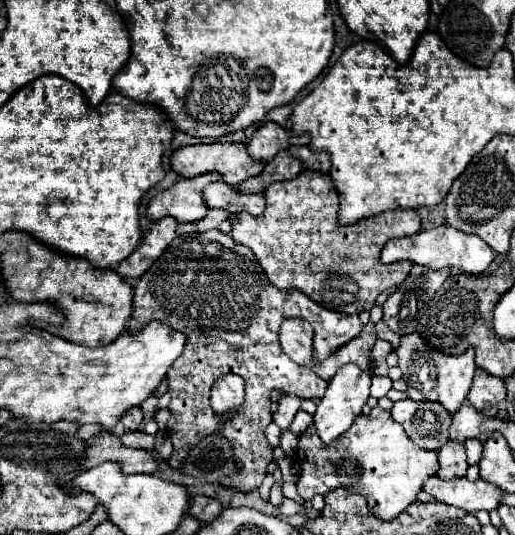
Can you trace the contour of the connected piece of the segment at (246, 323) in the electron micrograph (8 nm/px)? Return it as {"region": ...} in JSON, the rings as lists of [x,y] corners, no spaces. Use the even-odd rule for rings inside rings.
{"region":[[[210,230],[204,234],[196,234],[196,236],[176,236],[172,240],[172,244],[168,246],[168,250],[164,252],[164,256],[160,256],[160,260],[156,260],[156,264],[152,264],[152,268],[148,268],[148,272],[144,272],[144,276],[138,280],[138,294],[136,294],[136,286],[134,286],[134,314],[132,314],[128,328],[132,332],[138,332],[144,324],[148,324],[148,320],[164,320],[170,328],[176,328],[188,336],[188,344],[186,344],[182,356],[168,370],[168,390],[172,394],[172,402],[168,406],[172,412],[172,418],[168,420],[168,436],[174,444],[174,452],[168,460],[170,466],[174,466],[174,468],[180,466],[180,462],[186,458],[186,452],[192,446],[200,444],[200,440],[206,438],[208,434],[222,432],[234,448],[236,464],[242,466],[242,474],[234,476],[230,480],[230,486],[236,490],[248,492],[248,490],[256,490],[262,484],[262,480],[266,476],[266,466],[270,464],[272,450],[274,450],[264,436],[266,426],[272,422],[272,412],[270,412],[272,390],[280,388],[286,394],[298,394],[302,398],[322,398],[326,392],[326,386],[328,386],[328,382],[318,378],[312,370],[298,366],[282,352],[278,332],[280,332],[280,324],[286,318],[304,318],[312,324],[312,328],[316,332],[314,334],[314,356],[318,360],[324,360],[332,350],[336,350],[338,346],[356,338],[364,326],[356,314],[332,312],[328,308],[318,306],[308,296],[304,296],[304,292],[296,290],[296,288],[280,290],[280,288],[268,284],[268,276],[264,276],[254,252],[242,244],[236,244],[230,238],[230,234],[224,234],[220,230]],[[228,372],[240,374],[244,378],[246,402],[236,412],[232,422],[226,422],[224,426],[220,426],[220,420],[216,418],[216,414],[210,408],[210,388],[212,388],[214,380],[218,380],[220,376],[224,376]]]}

